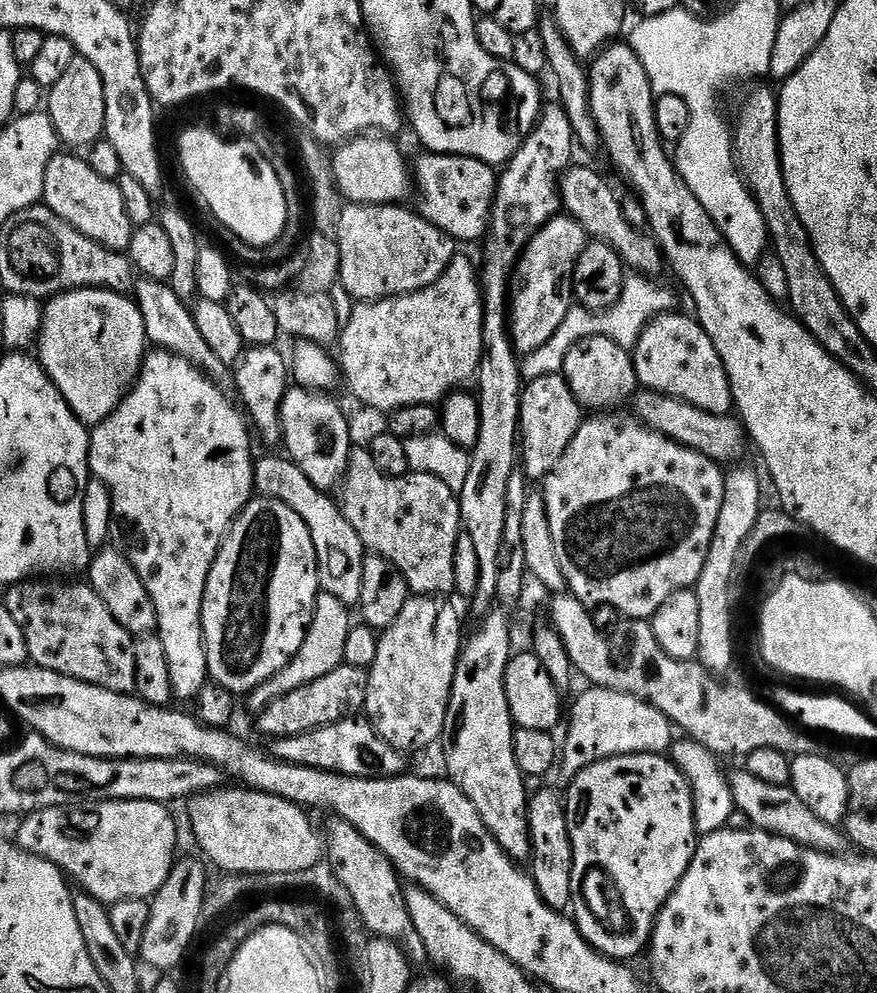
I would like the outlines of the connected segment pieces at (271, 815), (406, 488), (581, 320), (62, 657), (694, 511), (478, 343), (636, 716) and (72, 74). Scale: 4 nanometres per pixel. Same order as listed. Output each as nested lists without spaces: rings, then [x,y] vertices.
[[[221,786],[215,792],[202,792],[187,801],[188,820],[192,823],[192,832],[196,835],[196,844],[205,852],[209,861],[213,860],[227,874],[246,876],[265,876],[266,874],[307,874],[316,863],[321,863],[326,852],[326,844],[316,833],[307,811],[298,804],[291,804],[277,796],[265,792],[254,792],[251,788]]]
[[[356,446],[348,459],[348,469],[338,496],[342,501],[344,516],[350,526],[358,530],[358,538],[362,538],[365,549],[391,562],[402,578],[406,578],[409,593],[437,598],[448,598],[455,593],[454,546],[462,535],[462,525],[460,502],[453,488],[430,473],[409,471],[407,476],[387,476],[378,470],[367,447]]]
[[[632,274],[624,281],[622,298],[610,310],[605,312],[591,312],[579,306],[573,307],[571,312],[566,314],[563,335],[568,335],[569,341],[578,341],[584,336],[605,336],[612,339],[620,347],[632,350],[635,349],[638,338],[642,330],[658,316],[663,316],[677,307],[676,300],[672,297],[672,292],[662,285],[656,284],[655,279],[639,274]]]
[[[37,578],[11,585],[7,589],[8,597],[3,597],[2,602],[10,610],[14,622],[22,626],[22,634],[26,634],[29,661],[35,667],[93,684],[114,694],[133,695],[136,691],[136,640],[119,624],[118,618],[114,618],[114,614],[106,610],[106,602],[102,602],[102,598],[91,586],[84,582],[76,583],[80,582],[49,582],[47,579]]]
[[[608,410],[603,414],[589,415],[581,423],[578,434],[574,434],[574,442],[566,446],[566,454],[558,458],[558,466],[542,482],[544,501],[546,502],[546,514],[550,518],[550,534],[554,538],[554,550],[556,561],[564,575],[564,583],[567,591],[585,606],[592,604],[605,604],[608,608],[617,608],[624,618],[633,620],[648,620],[670,598],[670,594],[691,589],[696,579],[702,574],[702,566],[706,566],[706,554],[710,550],[710,542],[714,538],[714,526],[718,526],[718,510],[722,510],[722,498],[724,497],[725,469],[711,460],[709,456],[703,456],[692,448],[684,448],[668,440],[660,432],[653,432],[647,428],[635,415],[619,416],[618,411]]]
[[[457,254],[446,266],[446,270],[430,286],[426,286],[417,292],[411,292],[405,296],[390,296],[386,300],[374,300],[371,302],[360,302],[355,305],[356,309],[352,313],[347,313],[343,321],[338,349],[338,367],[342,373],[343,383],[348,383],[348,388],[365,404],[368,408],[377,408],[383,414],[391,414],[398,408],[414,406],[415,404],[439,405],[449,393],[457,391],[464,386],[468,379],[475,377],[480,371],[480,359],[484,353],[484,339],[482,338],[482,322],[484,321],[484,302],[482,299],[482,289],[478,283],[477,265],[472,265],[472,260],[464,254]]]
[[[590,686],[570,708],[570,724],[566,740],[560,748],[558,773],[566,782],[571,782],[586,766],[604,761],[608,757],[628,756],[630,753],[650,752],[656,755],[667,753],[673,743],[674,725],[660,710],[636,699],[628,692],[620,692]]]
[[[78,55],[74,58],[74,62],[70,62],[70,67],[66,69],[65,76],[58,82],[54,82],[52,88],[47,89],[46,111],[50,122],[54,122],[54,130],[58,134],[61,145],[67,146],[69,144],[72,147],[69,149],[87,149],[104,136],[104,127],[106,126],[106,90],[102,86],[102,74],[98,74],[98,70],[94,70],[94,62],[90,62]]]

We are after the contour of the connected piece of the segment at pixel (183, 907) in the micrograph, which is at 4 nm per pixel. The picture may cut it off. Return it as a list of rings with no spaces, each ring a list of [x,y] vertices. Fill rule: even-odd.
[[[177,859],[170,878],[151,897],[151,914],[146,926],[146,934],[140,943],[139,959],[144,960],[160,974],[168,974],[184,960],[192,939],[196,936],[204,920],[204,910],[208,896],[208,872],[204,869],[205,861]]]

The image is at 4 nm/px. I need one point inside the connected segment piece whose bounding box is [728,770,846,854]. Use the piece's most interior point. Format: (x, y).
(776, 809)

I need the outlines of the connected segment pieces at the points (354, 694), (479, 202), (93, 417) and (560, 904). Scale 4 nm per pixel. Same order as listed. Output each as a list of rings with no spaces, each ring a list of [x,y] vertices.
[[[343,663],[340,667],[330,670],[330,674],[298,690],[290,690],[290,694],[282,694],[282,698],[272,700],[270,706],[266,706],[255,717],[261,734],[272,740],[281,740],[287,736],[306,734],[315,728],[330,726],[348,716],[356,716],[366,702],[368,674],[367,668]]]
[[[425,151],[423,155],[417,158],[416,164],[414,160],[414,188],[418,196],[420,192],[420,215],[426,217],[430,223],[437,224],[447,236],[457,242],[483,241],[488,235],[488,224],[492,221],[492,203],[496,201],[497,169],[473,156],[446,156],[430,151]]]
[[[75,288],[51,297],[43,305],[43,309],[44,317],[40,323],[38,340],[40,365],[44,367],[54,386],[58,386],[72,413],[85,426],[101,424],[124,401],[124,396],[140,375],[140,367],[144,365],[150,341],[140,307],[136,305],[135,299],[123,292],[112,292],[109,288]]]
[[[552,788],[533,791],[528,802],[528,825],[532,839],[530,875],[538,894],[551,908],[567,909],[572,903],[574,850],[570,842],[565,797],[561,793],[559,796]]]

